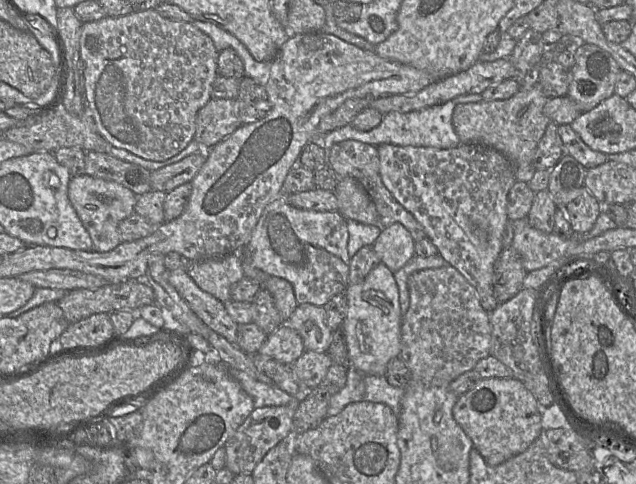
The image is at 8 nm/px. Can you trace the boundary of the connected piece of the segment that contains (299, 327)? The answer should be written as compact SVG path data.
M298 304L284 323L301 336L305 351L327 352L333 332L326 324L326 312L323 306Z

